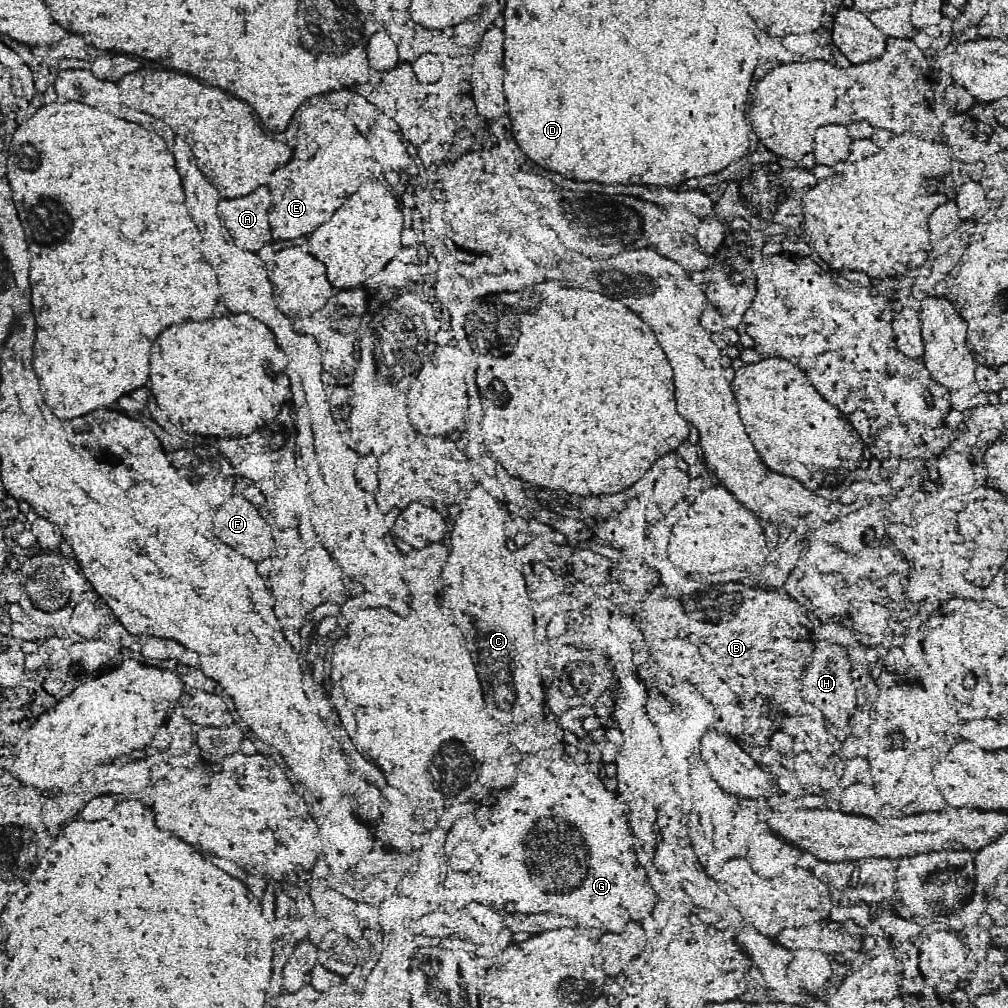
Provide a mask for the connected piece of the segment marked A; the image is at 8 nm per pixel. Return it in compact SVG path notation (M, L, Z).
M262 185L246 197L220 199L218 203L226 231L236 239L236 243L242 243L252 253L272 241L268 225L270 201L270 189Z

